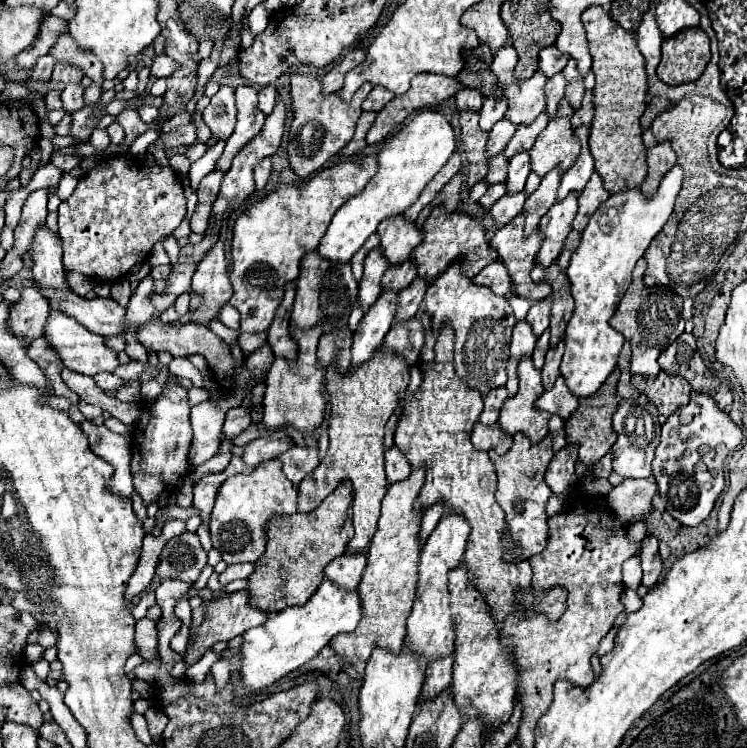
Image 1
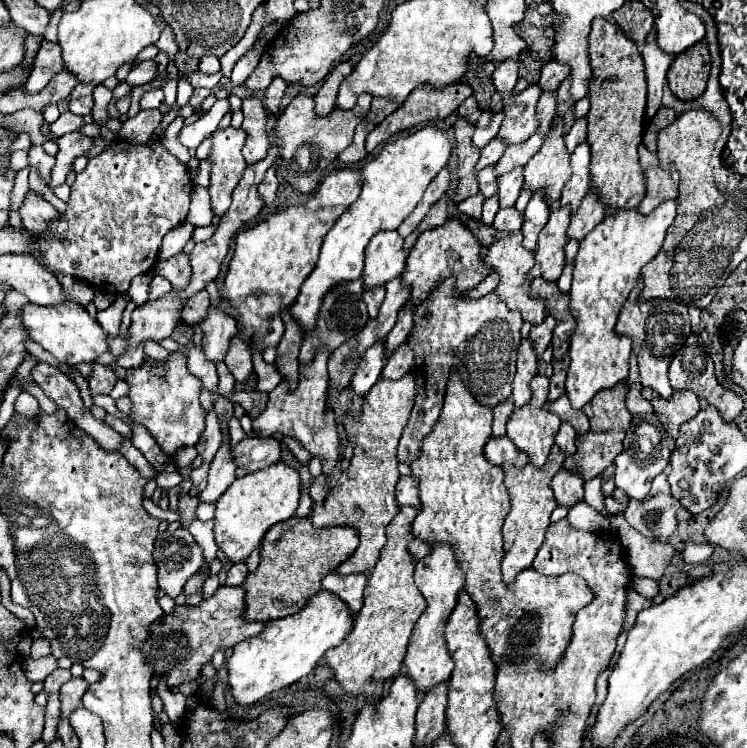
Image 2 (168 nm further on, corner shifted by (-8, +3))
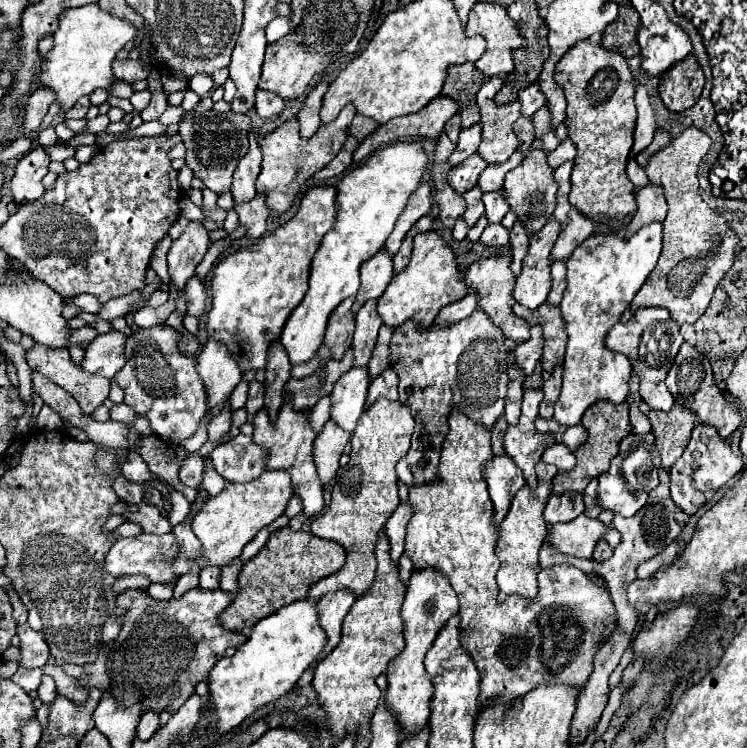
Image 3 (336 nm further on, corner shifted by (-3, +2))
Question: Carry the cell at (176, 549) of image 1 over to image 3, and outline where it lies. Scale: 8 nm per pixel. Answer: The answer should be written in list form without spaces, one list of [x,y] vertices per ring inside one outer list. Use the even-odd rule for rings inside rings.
[[[169,532],[169,534],[161,534],[161,536],[155,536],[155,534],[139,534],[135,538],[119,538],[111,550],[107,552],[105,556],[105,570],[111,574],[111,576],[125,576],[125,574],[145,574],[149,576],[153,582],[171,582],[175,580],[177,576],[173,574],[173,558],[179,554],[179,548],[177,548],[177,540],[175,536]]]

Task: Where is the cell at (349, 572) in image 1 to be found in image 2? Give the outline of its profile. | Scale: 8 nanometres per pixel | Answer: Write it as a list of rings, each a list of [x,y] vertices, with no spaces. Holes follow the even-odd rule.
[[[332,571],[322,579],[322,589],[332,591],[338,595],[346,605],[352,609],[352,613],[358,613],[362,609],[362,593],[366,587],[366,573],[354,573],[354,575],[338,575]]]

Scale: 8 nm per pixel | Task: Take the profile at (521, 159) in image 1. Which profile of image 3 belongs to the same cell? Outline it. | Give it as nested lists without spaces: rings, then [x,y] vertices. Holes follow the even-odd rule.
[[[503,190],[483,194],[483,204],[485,204],[485,218],[489,220],[489,224],[499,224],[503,216],[509,212],[509,204],[503,198]]]

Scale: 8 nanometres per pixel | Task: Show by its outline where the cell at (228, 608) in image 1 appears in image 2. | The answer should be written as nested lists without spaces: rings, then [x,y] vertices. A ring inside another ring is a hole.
[[[220,587],[208,601],[202,601],[196,607],[178,605],[172,615],[162,615],[154,621],[150,627],[152,635],[144,645],[144,653],[154,665],[154,675],[160,677],[160,673],[164,673],[168,687],[194,681],[216,649],[230,649],[236,643],[258,635],[266,623],[244,619],[244,593],[244,587]]]

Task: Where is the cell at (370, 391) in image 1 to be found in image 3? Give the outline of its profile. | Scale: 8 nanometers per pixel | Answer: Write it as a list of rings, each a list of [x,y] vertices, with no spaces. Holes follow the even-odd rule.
[[[379,398],[359,418],[357,428],[351,438],[351,448],[353,448],[351,460],[335,476],[331,504],[327,512],[317,516],[309,526],[309,530],[315,536],[341,544],[347,550],[347,560],[339,572],[319,580],[317,584],[309,588],[307,592],[309,602],[317,602],[323,594],[337,592],[343,588],[359,598],[371,588],[373,578],[375,578],[375,570],[371,570],[375,568],[373,550],[375,550],[379,532],[385,528],[387,518],[399,506],[395,464],[409,450],[413,426],[415,426],[415,420],[405,404],[389,402],[383,398]]]

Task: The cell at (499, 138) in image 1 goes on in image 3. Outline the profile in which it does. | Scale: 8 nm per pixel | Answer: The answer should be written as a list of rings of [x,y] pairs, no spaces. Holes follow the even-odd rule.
[[[473,154],[469,158],[465,158],[461,164],[457,164],[455,168],[449,170],[449,184],[459,192],[467,192],[469,188],[473,188],[479,180],[479,174],[481,170],[485,170],[487,162],[479,156],[479,154]]]

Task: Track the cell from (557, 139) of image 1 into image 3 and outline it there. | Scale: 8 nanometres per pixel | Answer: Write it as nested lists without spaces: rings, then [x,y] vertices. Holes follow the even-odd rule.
[[[541,148],[531,150],[525,160],[513,168],[505,176],[505,200],[509,208],[517,214],[517,218],[527,226],[531,234],[535,234],[553,214],[555,210],[555,194],[557,194],[557,182],[553,180],[553,170],[547,166],[547,154]]]

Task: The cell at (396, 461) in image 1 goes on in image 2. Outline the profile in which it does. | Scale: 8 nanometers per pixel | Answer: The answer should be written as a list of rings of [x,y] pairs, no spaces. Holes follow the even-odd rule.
[[[410,475],[410,477],[400,477],[398,483],[396,483],[396,501],[400,505],[412,505],[416,509],[420,509],[420,501],[418,501],[418,483],[416,479]]]

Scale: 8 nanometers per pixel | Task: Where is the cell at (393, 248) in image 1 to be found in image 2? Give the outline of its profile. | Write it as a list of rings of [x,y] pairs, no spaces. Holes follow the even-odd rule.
[[[396,231],[378,233],[366,247],[364,263],[364,287],[384,285],[394,277],[400,277],[406,267],[408,253],[404,251],[404,239]]]

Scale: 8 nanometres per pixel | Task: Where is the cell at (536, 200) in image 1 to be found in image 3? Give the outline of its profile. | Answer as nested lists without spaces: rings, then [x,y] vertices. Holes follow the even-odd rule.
[[[517,220],[511,228],[511,238],[509,238],[509,252],[511,252],[511,268],[513,268],[513,274],[517,276],[521,272],[521,262],[527,254],[527,248],[529,248],[529,238],[531,234],[527,232],[527,228],[521,224],[521,220]]]

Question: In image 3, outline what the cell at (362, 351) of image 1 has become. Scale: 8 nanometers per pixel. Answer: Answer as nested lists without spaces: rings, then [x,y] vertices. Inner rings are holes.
[[[365,368],[345,372],[331,392],[331,418],[345,432],[353,432],[359,416],[365,410],[369,374]]]

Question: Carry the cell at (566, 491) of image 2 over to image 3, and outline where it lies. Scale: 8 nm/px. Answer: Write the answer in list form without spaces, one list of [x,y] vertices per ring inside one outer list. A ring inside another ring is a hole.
[[[577,492],[567,494],[551,494],[543,518],[547,524],[559,524],[559,522],[571,522],[583,512],[583,496]]]

